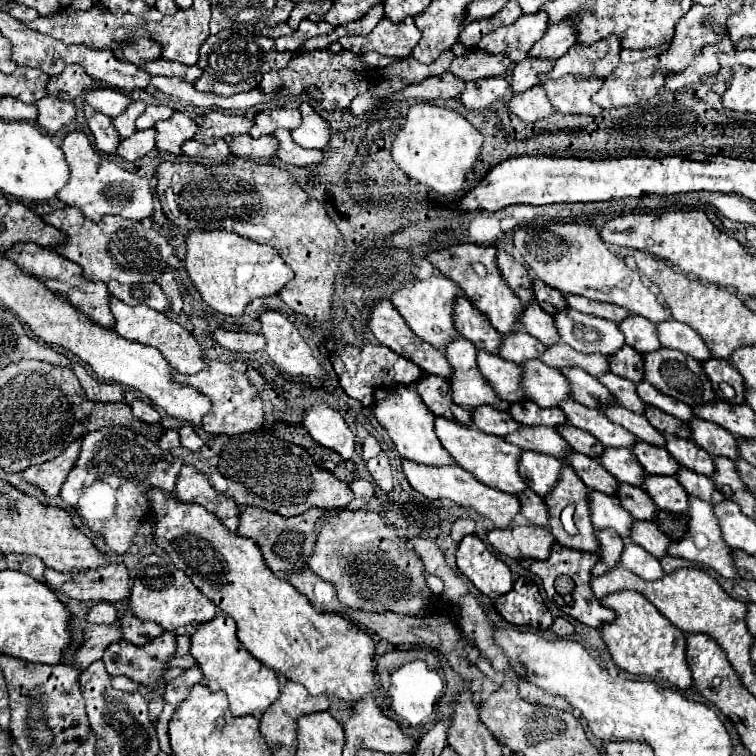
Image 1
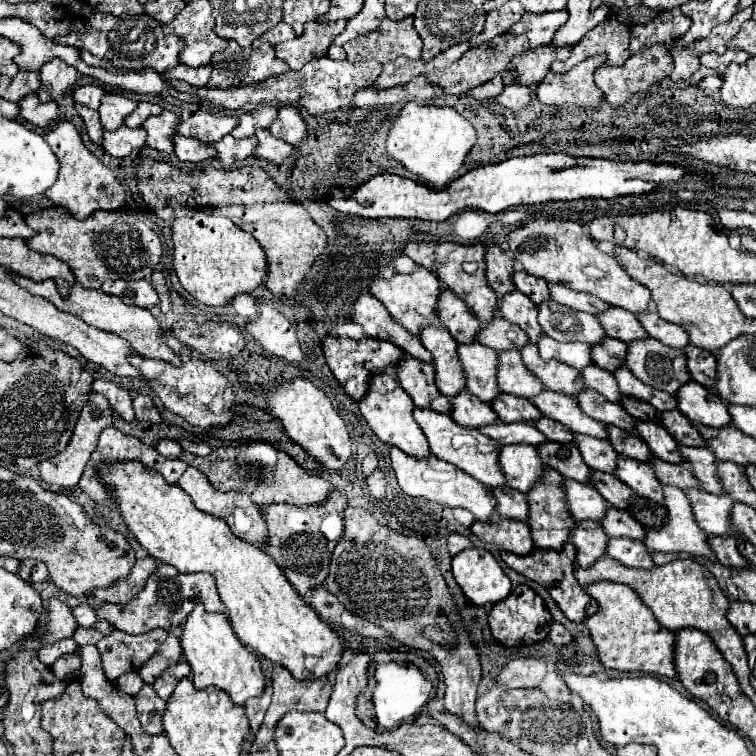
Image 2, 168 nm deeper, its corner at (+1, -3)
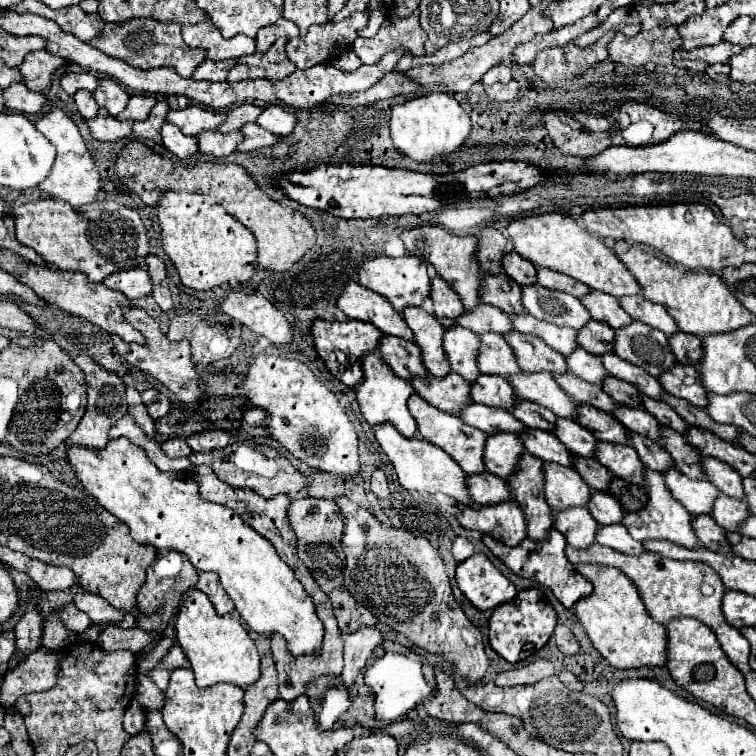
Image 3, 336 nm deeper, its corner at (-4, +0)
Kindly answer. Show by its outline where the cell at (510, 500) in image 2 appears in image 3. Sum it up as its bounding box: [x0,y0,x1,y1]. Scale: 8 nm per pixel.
[466,473,510,505]

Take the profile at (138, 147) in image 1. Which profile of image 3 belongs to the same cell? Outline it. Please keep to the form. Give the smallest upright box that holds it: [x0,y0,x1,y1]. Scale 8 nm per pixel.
[86,107,132,141]

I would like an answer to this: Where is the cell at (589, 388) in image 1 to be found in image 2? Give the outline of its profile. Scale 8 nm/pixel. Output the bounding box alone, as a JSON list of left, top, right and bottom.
[521,344,587,396]

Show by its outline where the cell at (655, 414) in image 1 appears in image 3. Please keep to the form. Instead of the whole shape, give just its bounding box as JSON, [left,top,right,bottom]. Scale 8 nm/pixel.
[602,375,640,407]

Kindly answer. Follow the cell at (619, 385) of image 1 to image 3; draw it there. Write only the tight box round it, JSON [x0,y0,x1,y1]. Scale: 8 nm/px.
[566,347,606,385]

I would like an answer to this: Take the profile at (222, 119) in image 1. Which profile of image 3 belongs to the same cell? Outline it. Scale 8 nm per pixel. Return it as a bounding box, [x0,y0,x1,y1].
[166,105,226,135]

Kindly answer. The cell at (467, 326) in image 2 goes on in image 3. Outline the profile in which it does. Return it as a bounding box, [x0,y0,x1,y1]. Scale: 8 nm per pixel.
[430,275,464,327]

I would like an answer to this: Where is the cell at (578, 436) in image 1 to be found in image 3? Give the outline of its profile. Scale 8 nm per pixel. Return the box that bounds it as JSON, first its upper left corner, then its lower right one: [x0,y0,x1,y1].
[512,399,556,431]

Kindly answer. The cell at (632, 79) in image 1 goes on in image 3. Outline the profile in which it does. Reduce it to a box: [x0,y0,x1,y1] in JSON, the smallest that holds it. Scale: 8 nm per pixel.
[608,25,682,65]

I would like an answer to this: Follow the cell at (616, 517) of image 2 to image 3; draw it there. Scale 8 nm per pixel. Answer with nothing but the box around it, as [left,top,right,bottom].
[588,491,622,525]

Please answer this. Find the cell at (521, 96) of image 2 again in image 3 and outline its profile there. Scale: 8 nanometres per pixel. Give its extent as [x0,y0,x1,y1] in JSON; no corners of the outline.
[484,79,520,101]

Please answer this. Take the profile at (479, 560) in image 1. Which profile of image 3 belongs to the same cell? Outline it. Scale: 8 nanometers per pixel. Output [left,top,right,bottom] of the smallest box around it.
[456,553,516,611]

